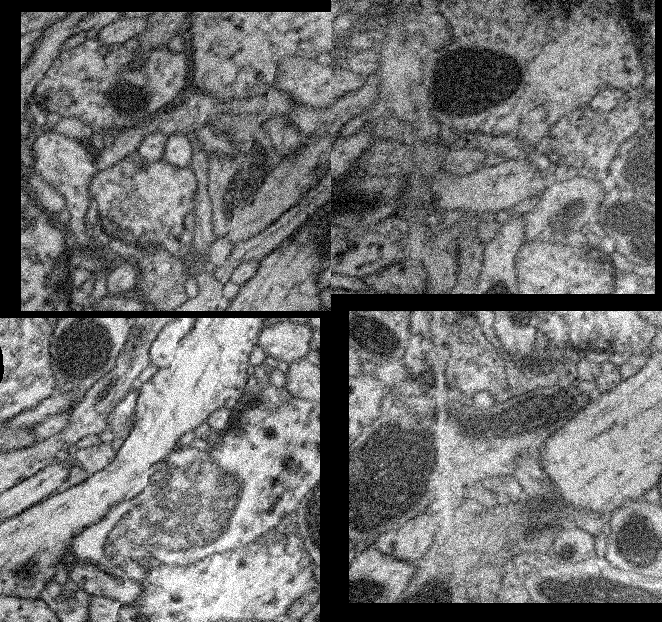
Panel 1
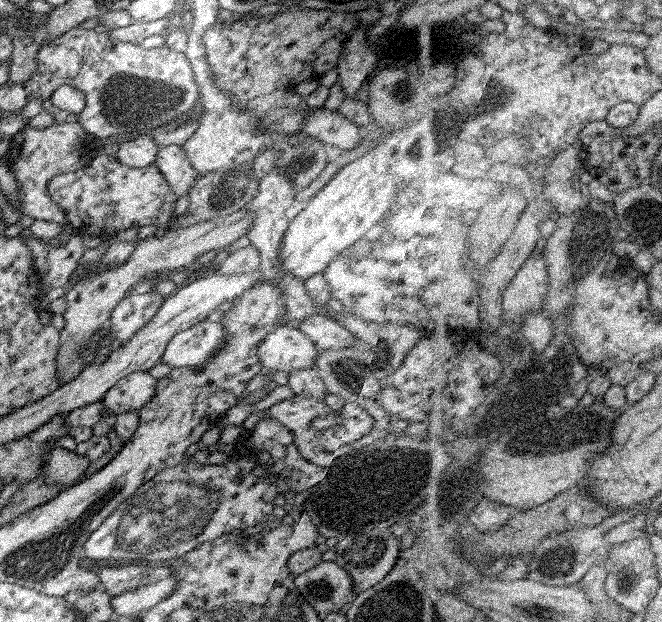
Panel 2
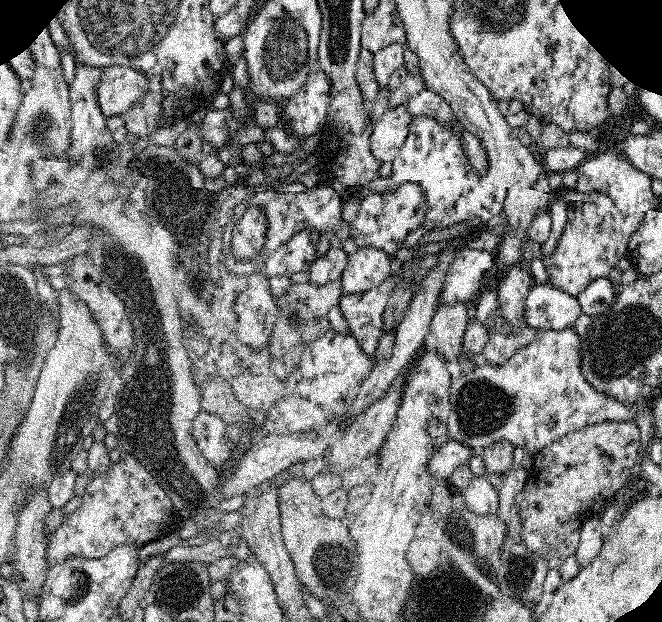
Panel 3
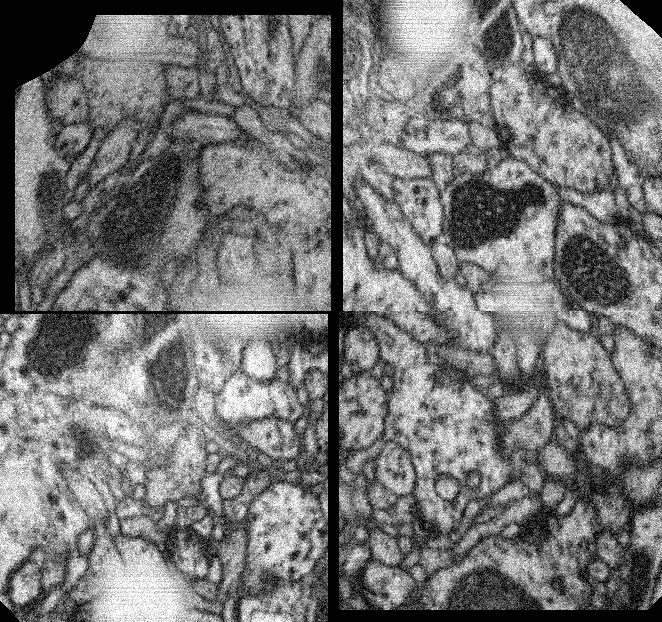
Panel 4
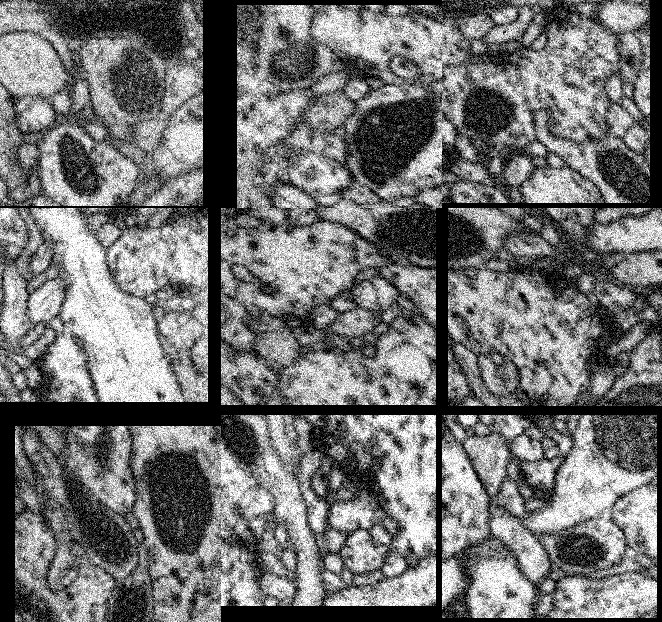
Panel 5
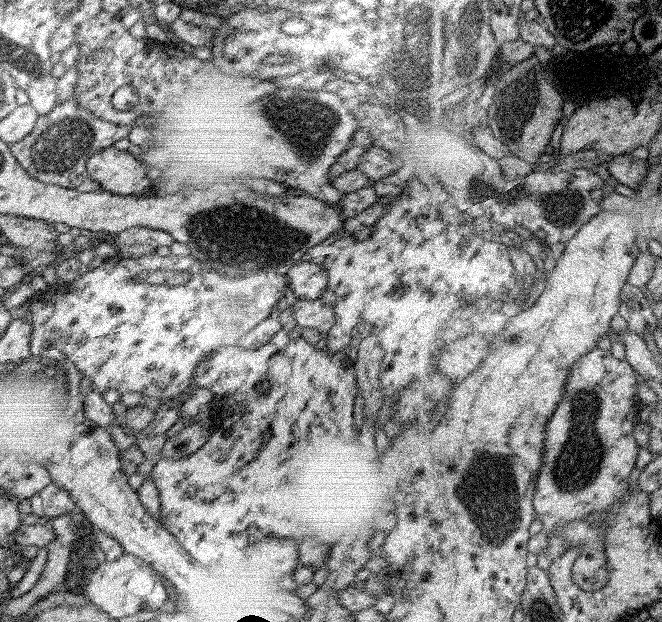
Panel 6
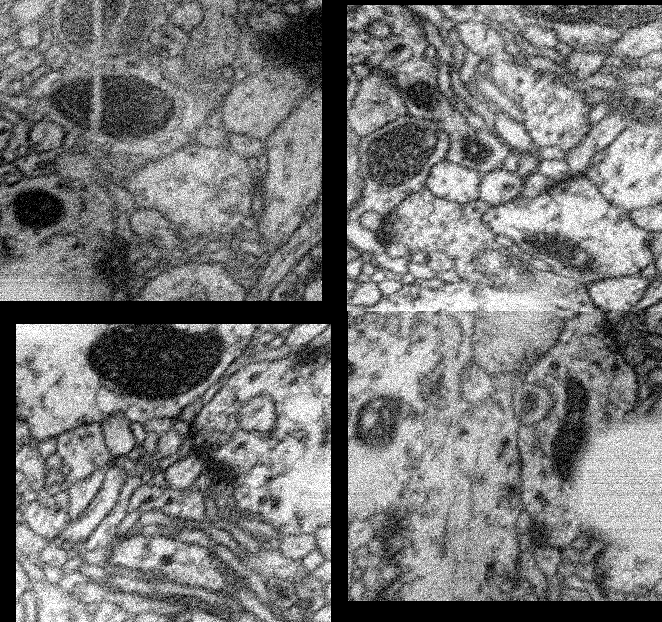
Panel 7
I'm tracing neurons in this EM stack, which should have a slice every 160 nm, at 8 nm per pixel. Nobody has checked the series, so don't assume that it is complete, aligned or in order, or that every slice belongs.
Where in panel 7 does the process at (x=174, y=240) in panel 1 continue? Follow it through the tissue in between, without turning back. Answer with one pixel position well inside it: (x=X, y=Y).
(x=448, y=181)

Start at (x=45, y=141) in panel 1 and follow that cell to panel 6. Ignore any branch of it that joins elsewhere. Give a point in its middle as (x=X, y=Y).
(x=55, y=152)

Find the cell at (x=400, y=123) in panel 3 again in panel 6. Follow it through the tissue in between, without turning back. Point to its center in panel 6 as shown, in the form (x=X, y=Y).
(x=260, y=465)

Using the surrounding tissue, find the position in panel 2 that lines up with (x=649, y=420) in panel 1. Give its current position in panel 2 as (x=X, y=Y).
(x=651, y=446)

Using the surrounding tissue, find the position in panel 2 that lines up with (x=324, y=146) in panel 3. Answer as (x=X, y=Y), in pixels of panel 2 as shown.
(x=199, y=429)

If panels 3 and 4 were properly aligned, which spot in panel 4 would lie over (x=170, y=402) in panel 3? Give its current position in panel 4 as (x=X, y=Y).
(x=156, y=240)

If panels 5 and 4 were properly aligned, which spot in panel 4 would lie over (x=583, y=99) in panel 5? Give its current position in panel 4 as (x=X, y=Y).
(x=660, y=314)

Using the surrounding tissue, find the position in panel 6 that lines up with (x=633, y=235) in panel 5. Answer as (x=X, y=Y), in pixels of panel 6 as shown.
(x=59, y=207)

